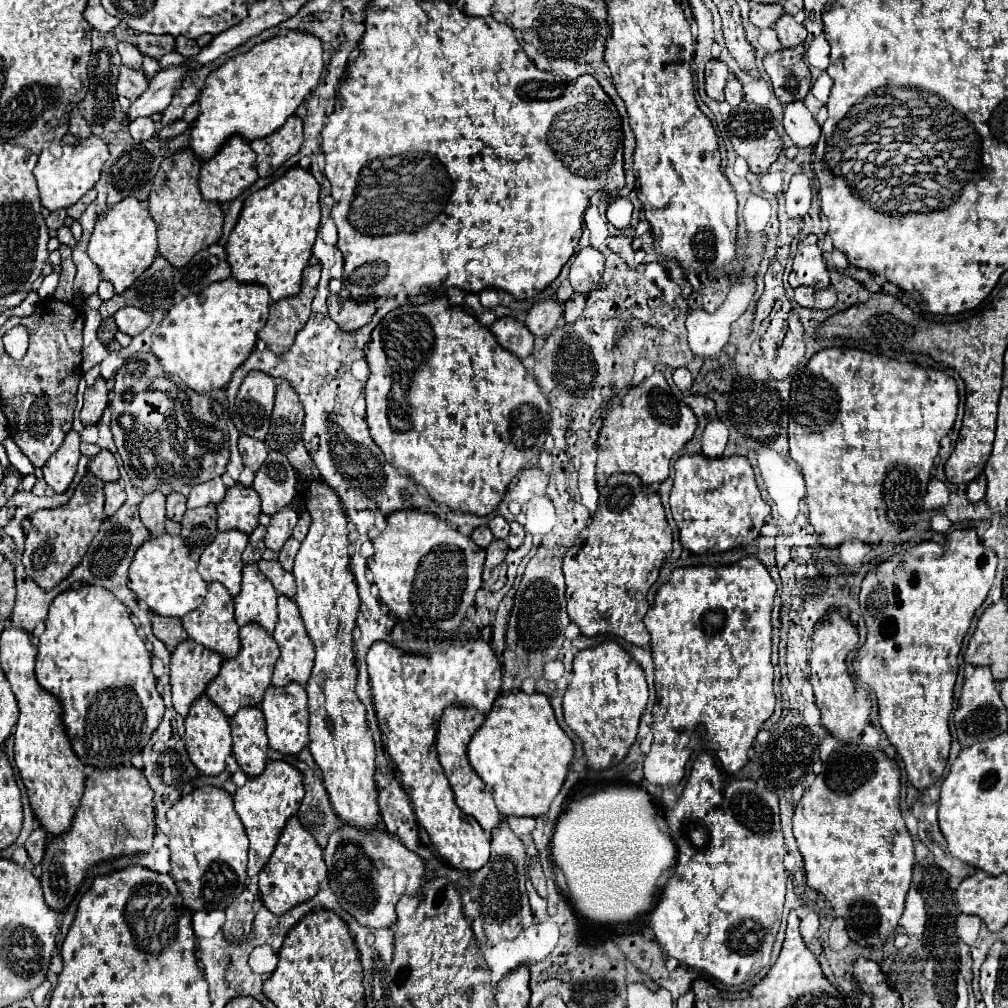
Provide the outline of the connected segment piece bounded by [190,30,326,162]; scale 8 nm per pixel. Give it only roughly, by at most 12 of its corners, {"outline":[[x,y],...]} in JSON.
{"outline":[[294,30],[208,74],[190,134],[206,162],[276,132],[318,86]]}

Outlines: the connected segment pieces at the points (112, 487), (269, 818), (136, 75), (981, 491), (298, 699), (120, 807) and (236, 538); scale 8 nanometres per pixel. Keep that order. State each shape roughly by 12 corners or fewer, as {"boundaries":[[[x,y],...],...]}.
{"boundaries":[[[116,482],[104,484],[104,514],[122,506],[126,494]],[[282,760],[236,790],[250,840],[248,876],[272,856],[304,798]],[[120,68],[116,92],[128,100],[148,88],[142,70]],[[986,476],[968,484],[968,500],[978,502],[986,494]],[[270,686],[262,700],[270,748],[308,746],[304,686]],[[96,770],[42,860],[64,912],[86,872],[148,852],[154,802],[142,770]],[[220,532],[200,556],[204,582],[240,592],[248,536]]]}

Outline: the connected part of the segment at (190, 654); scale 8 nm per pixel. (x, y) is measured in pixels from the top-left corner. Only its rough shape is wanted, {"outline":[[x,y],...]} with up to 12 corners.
{"outline":[[186,640],[170,660],[172,706],[186,718],[222,656]]}

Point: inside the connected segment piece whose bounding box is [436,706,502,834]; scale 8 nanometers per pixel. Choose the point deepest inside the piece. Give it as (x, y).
(458, 724)

